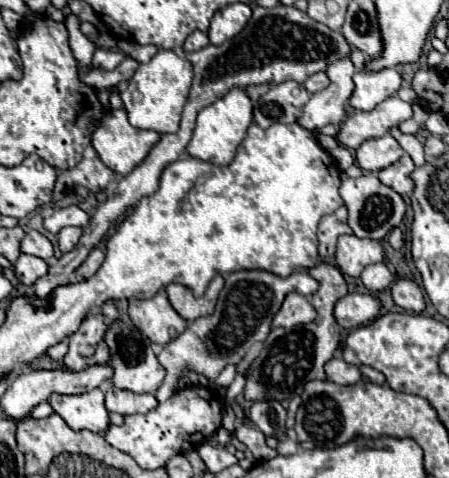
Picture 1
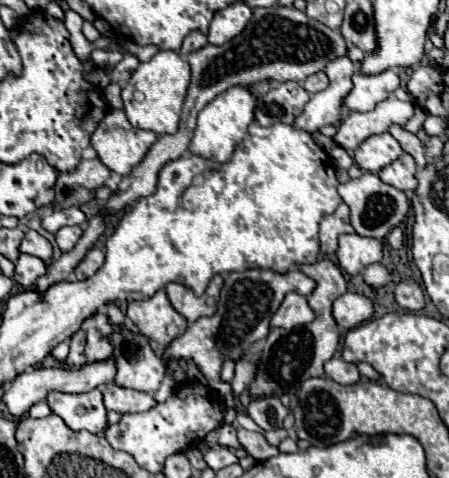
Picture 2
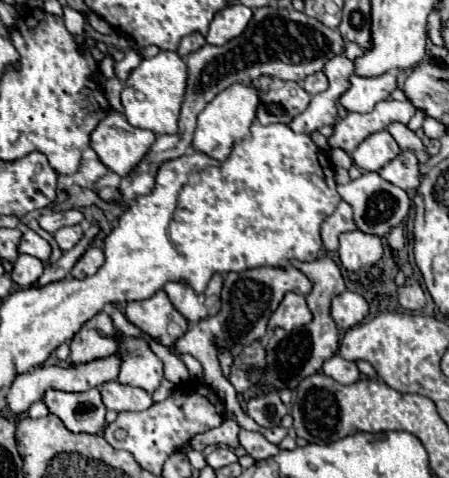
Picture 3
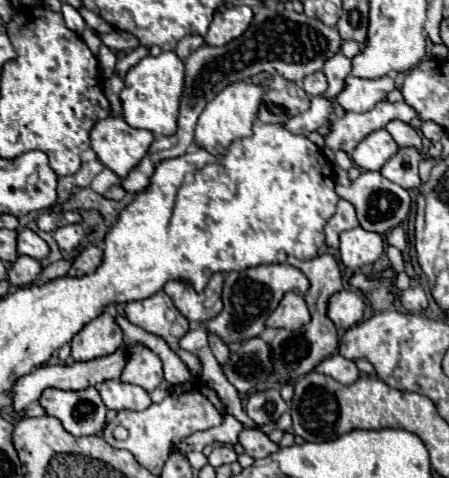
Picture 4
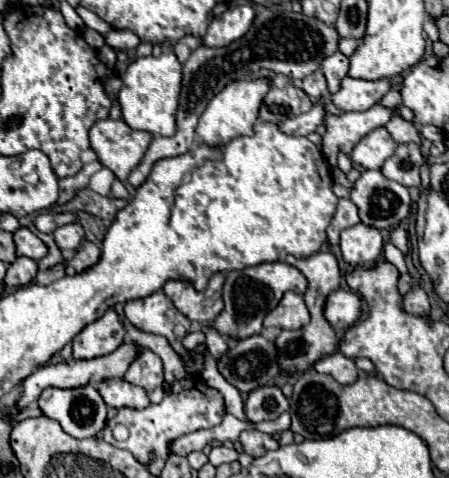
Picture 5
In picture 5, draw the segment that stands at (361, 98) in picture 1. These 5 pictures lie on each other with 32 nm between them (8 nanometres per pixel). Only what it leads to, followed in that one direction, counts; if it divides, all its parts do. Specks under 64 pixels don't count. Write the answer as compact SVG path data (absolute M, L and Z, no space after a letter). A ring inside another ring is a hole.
M342 78L340 88L330 94L330 100L340 110L368 110L370 106L378 104L380 98L390 90L390 80L356 80L356 78Z

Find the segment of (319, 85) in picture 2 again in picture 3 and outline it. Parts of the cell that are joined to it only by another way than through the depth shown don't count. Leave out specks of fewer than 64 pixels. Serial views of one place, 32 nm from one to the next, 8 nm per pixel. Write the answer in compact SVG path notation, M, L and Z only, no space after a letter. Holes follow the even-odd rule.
M316 72L312 76L308 76L304 82L302 82L302 88L308 92L308 94L320 94L328 88L328 78L324 72Z

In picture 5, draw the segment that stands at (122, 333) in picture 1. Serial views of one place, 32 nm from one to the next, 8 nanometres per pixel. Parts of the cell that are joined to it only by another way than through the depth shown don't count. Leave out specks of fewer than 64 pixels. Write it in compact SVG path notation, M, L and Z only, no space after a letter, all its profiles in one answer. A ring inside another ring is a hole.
M144 348L142 354L130 364L128 372L124 374L124 380L144 388L146 392L164 384L164 370L162 370L160 356L154 354L152 350Z

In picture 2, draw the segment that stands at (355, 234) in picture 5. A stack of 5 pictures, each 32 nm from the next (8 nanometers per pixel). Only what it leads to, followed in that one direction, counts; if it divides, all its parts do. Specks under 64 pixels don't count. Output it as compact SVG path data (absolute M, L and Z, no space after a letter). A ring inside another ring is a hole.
M342 234L338 240L338 262L348 274L358 274L366 266L382 260L382 240L360 234Z

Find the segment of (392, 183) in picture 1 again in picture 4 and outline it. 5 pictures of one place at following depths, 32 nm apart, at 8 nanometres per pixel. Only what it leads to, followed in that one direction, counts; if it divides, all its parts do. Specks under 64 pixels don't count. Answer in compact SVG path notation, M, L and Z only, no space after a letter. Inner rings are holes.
M414 146L398 148L398 152L382 166L382 176L400 184L402 188L420 188L420 176L418 176L418 164L422 162L420 150Z

